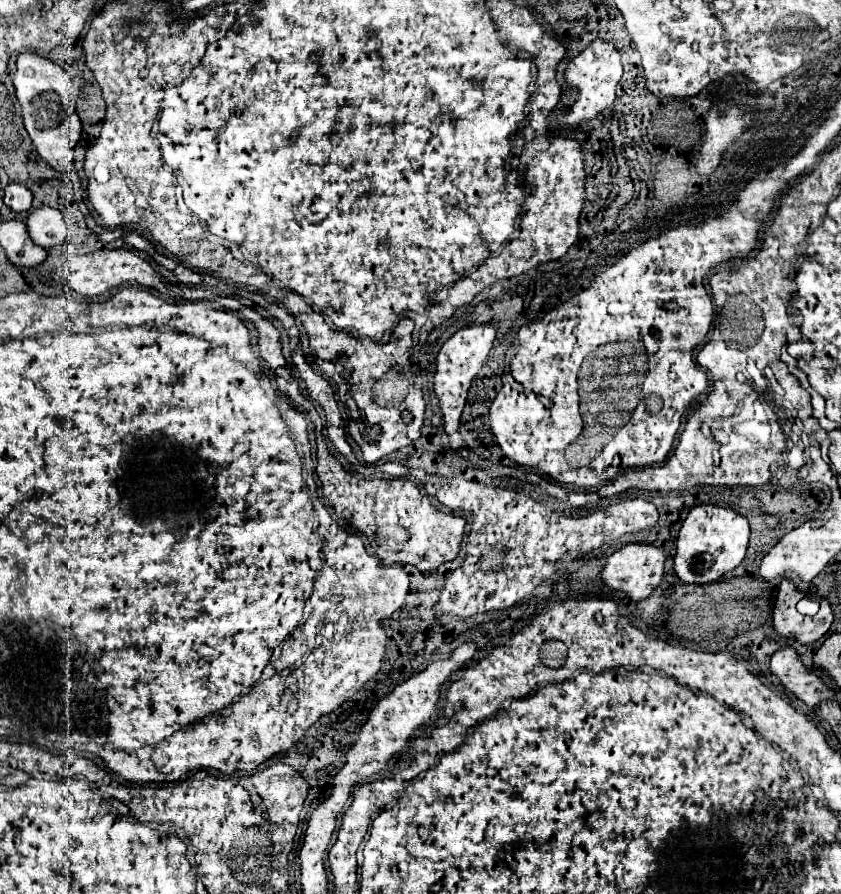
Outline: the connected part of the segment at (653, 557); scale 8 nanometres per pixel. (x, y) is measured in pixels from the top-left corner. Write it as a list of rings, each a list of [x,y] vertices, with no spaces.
[[[627,543],[625,547],[607,557],[607,563],[601,569],[601,583],[607,585],[609,589],[627,593],[633,603],[639,603],[645,597],[649,597],[651,591],[661,583],[663,563],[665,563],[665,553],[661,549],[643,543]]]

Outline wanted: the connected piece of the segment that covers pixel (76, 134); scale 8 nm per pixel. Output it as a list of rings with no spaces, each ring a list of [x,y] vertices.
[[[21,53],[17,57],[17,71],[15,71],[15,95],[23,109],[25,129],[39,153],[55,171],[65,173],[73,169],[73,149],[81,137],[81,119],[75,111],[75,95],[71,77],[61,69],[57,63],[39,57],[35,53]]]

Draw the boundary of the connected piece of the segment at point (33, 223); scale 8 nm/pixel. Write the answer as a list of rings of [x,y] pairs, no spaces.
[[[41,207],[31,211],[31,215],[27,217],[27,231],[29,237],[35,241],[35,245],[43,249],[61,245],[67,235],[63,215],[53,207]]]

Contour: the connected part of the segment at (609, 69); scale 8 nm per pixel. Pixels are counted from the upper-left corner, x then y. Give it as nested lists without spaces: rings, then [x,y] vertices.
[[[593,41],[575,59],[571,59],[565,69],[565,81],[567,81],[567,87],[575,93],[575,103],[567,111],[563,111],[563,115],[557,119],[561,129],[581,131],[581,121],[591,121],[597,115],[601,115],[605,109],[609,109],[615,101],[615,87],[621,75],[623,75],[623,67],[613,43]]]

